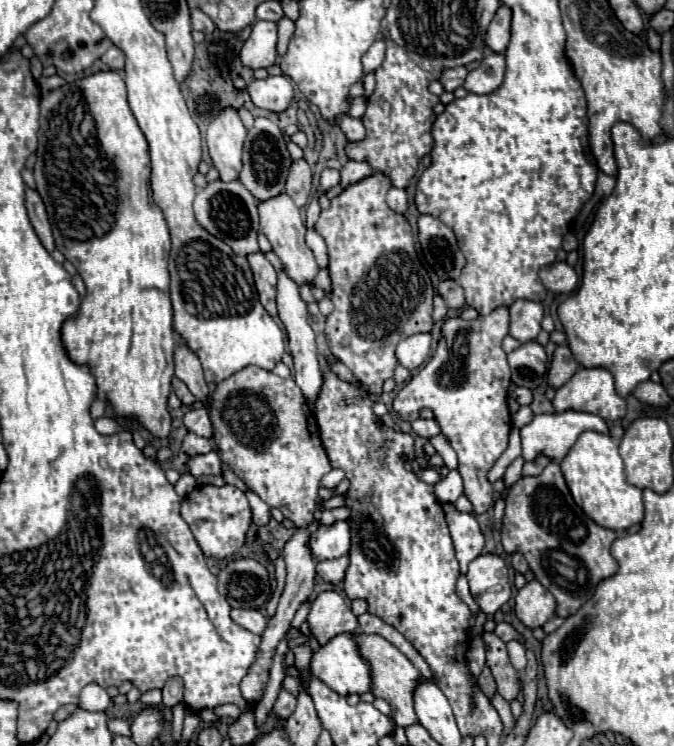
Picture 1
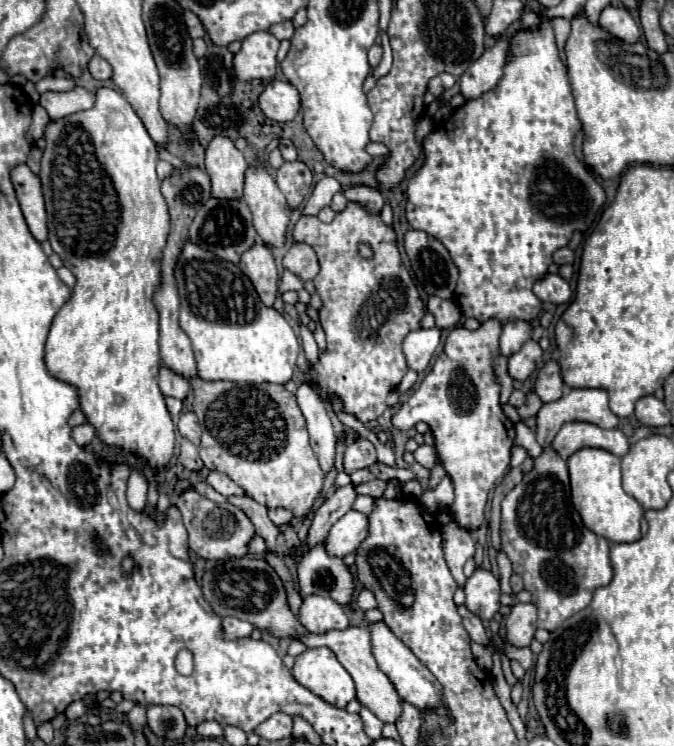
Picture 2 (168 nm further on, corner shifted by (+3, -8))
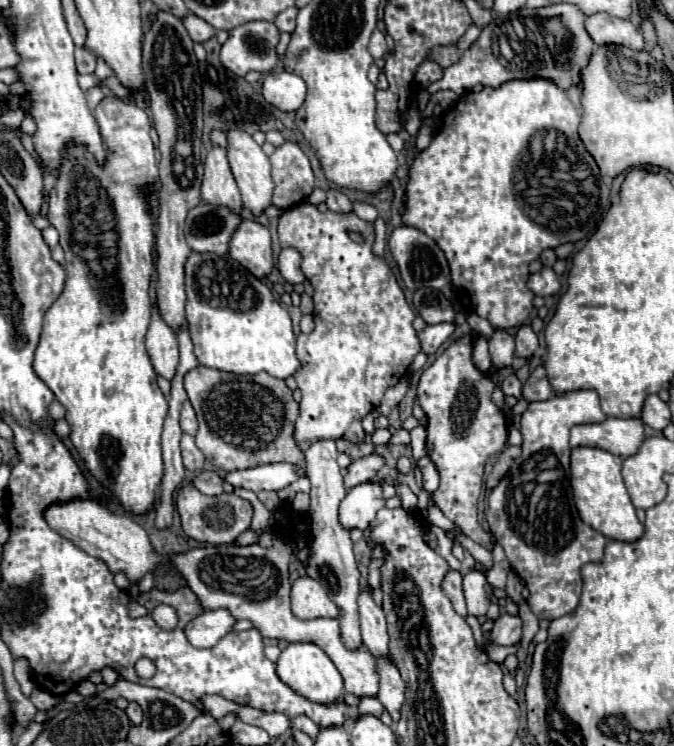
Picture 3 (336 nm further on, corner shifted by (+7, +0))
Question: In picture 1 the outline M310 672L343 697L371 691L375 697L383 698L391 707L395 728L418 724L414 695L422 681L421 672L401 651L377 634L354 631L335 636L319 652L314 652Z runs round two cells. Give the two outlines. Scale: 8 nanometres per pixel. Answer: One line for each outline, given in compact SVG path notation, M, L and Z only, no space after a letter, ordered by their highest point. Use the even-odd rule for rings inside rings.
M354 631L353 636L359 643L360 654L367 659L371 666L373 689L370 691L375 697L383 698L389 703L395 728L404 729L407 726L418 724L414 695L415 689L418 689L422 681L419 669L401 651L377 634L363 634L360 631Z
M353 632L335 636L326 646L322 646L319 652L314 652L310 672L312 677L321 680L343 697L351 694L363 695L373 689L371 666L360 654L359 643Z

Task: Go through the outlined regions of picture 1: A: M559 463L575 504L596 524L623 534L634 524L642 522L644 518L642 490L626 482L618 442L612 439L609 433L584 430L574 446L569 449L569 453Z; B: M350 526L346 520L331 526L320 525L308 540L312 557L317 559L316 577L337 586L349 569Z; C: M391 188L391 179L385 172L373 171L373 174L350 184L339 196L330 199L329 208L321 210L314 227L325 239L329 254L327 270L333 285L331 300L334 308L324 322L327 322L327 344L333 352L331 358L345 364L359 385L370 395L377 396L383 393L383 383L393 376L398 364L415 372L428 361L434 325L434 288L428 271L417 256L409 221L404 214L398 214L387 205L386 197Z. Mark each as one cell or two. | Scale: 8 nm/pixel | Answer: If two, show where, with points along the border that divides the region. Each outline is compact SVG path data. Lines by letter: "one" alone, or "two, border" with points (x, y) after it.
A: one
B: two, border (347, 555), (344, 554), (341, 557), (318, 561)
C: two, border (430, 333), (413, 333), (401, 339), (396, 344), (394, 350), (394, 355), (399, 363)

